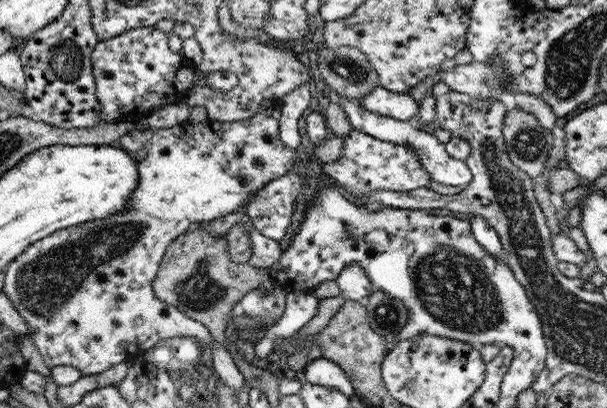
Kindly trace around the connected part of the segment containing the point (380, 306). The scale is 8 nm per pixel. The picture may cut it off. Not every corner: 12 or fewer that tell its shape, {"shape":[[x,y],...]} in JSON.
{"shape":[[375,290],[365,305],[371,330],[389,339],[406,327],[400,300]]}

